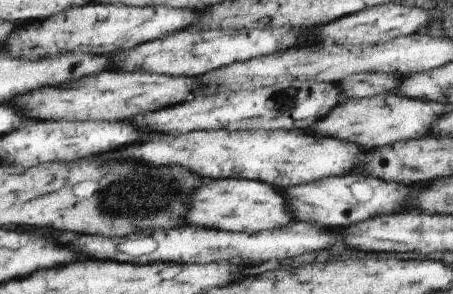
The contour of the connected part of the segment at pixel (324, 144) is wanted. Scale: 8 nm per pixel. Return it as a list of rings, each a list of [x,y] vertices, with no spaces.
[[[200,130],[186,132],[186,135],[152,135],[150,141],[144,141],[142,145],[132,145],[120,151],[120,155],[130,157],[134,161],[144,161],[146,165],[180,165],[190,169],[192,173],[200,177],[210,177],[210,179],[222,180],[224,178],[242,178],[246,180],[258,180],[274,187],[292,187],[292,185],[302,185],[310,181],[318,181],[324,177],[334,177],[334,175],[346,175],[350,169],[354,169],[360,163],[362,148],[354,143],[330,139],[330,137],[314,137],[304,131],[262,131],[257,130]]]

